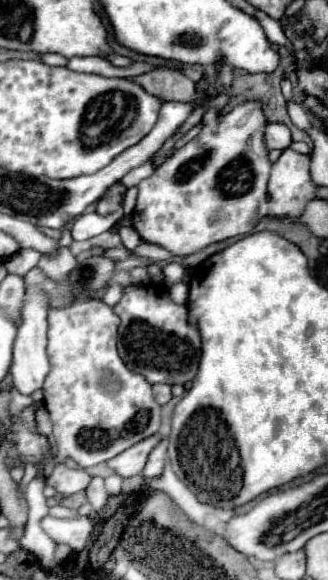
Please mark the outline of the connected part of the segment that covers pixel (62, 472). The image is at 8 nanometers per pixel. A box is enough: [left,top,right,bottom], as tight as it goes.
[46,463,92,495]

